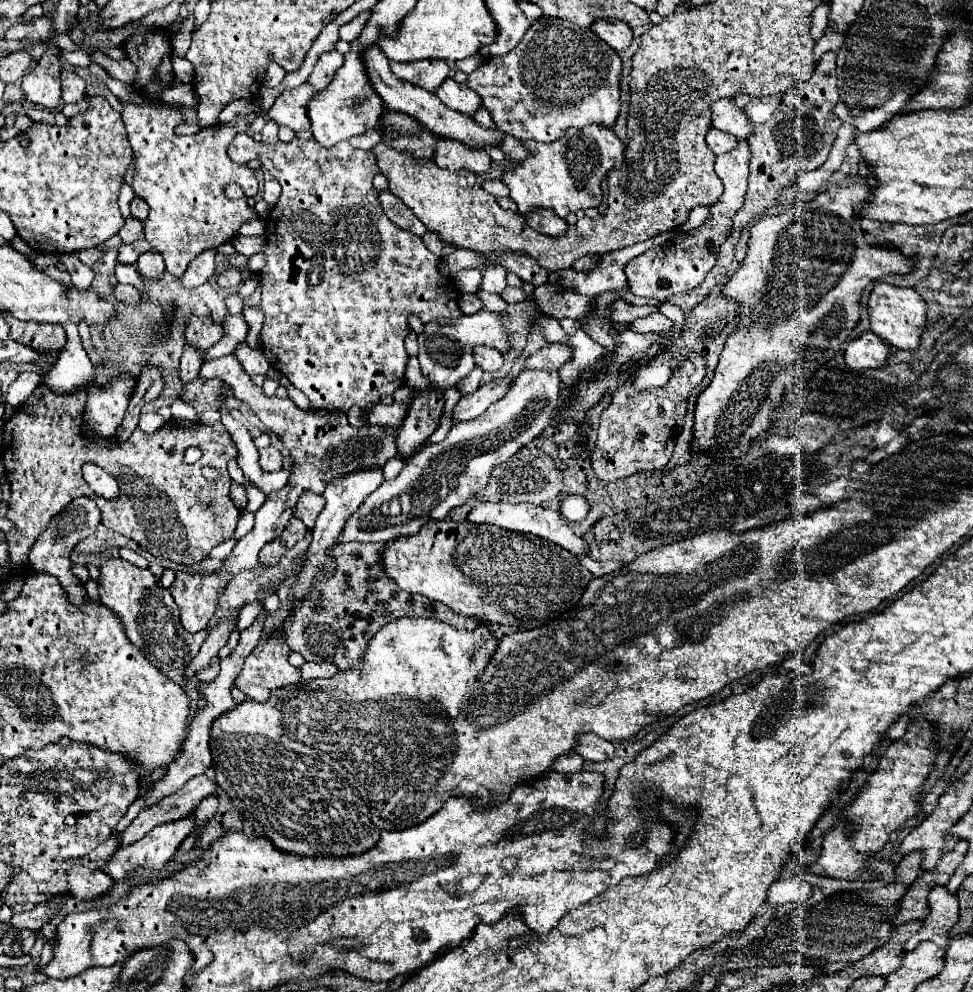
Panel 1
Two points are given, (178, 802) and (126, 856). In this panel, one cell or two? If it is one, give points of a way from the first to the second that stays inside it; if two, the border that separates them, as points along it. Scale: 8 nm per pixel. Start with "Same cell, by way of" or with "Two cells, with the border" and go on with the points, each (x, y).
Two cells, with the border (120, 846), (134, 844), (135, 841), (142, 839), (149, 833), (151, 829), (179, 820), (181, 817), (190, 816), (193, 812)

